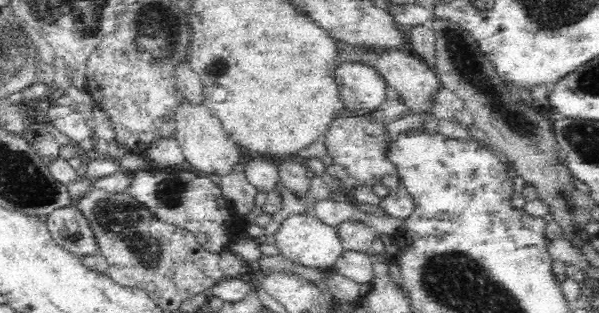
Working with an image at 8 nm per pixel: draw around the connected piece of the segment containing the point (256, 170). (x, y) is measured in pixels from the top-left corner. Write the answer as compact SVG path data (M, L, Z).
M256 154L256 156L250 156L245 164L248 182L258 189L258 193L267 194L276 189L279 174L274 159Z

